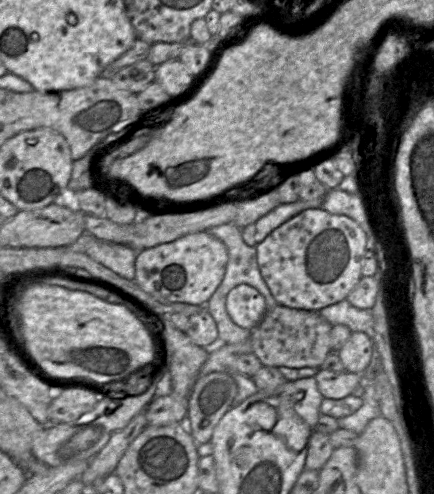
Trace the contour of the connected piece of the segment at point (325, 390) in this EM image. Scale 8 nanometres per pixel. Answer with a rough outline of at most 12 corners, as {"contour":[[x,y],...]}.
{"contour":[[319,369],[314,376],[324,398],[350,395],[362,374]]}

